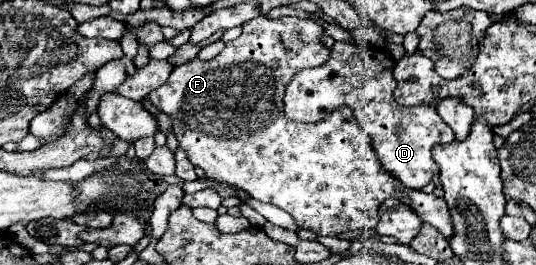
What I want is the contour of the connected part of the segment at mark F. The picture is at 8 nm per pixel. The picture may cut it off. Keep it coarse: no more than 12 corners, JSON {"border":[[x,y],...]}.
{"border":[[250,19],[150,91],[206,177],[318,235],[408,203],[446,201],[394,179],[340,107],[312,125],[284,89],[324,27]]}

